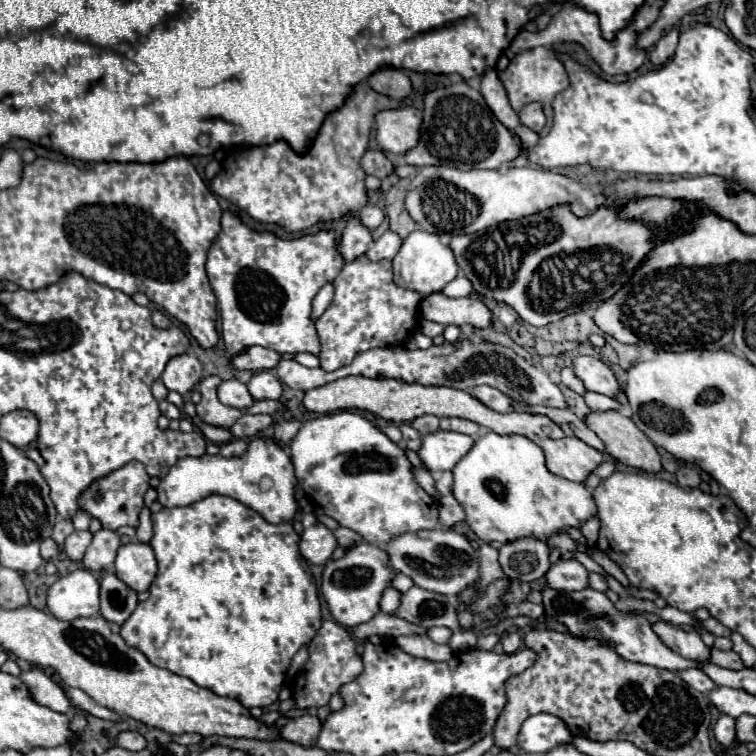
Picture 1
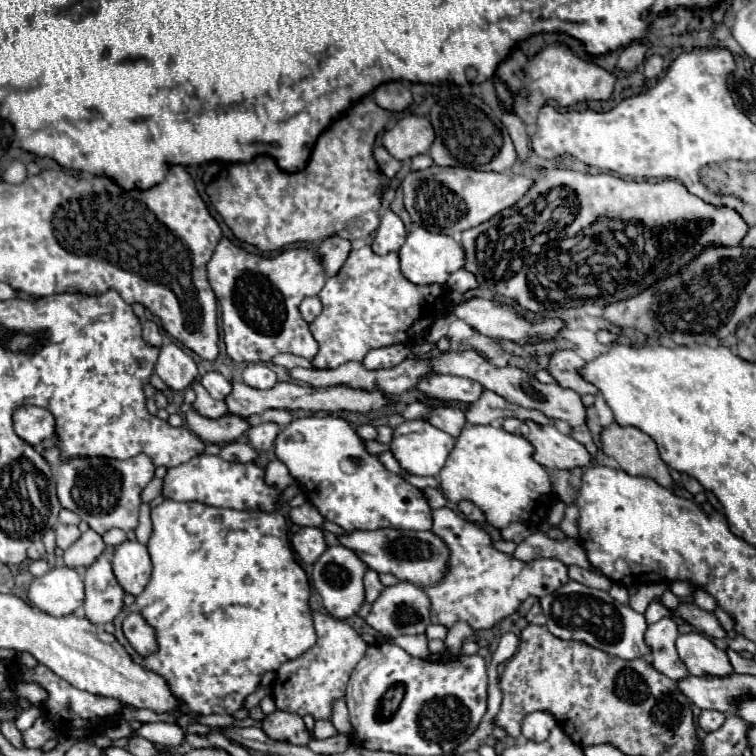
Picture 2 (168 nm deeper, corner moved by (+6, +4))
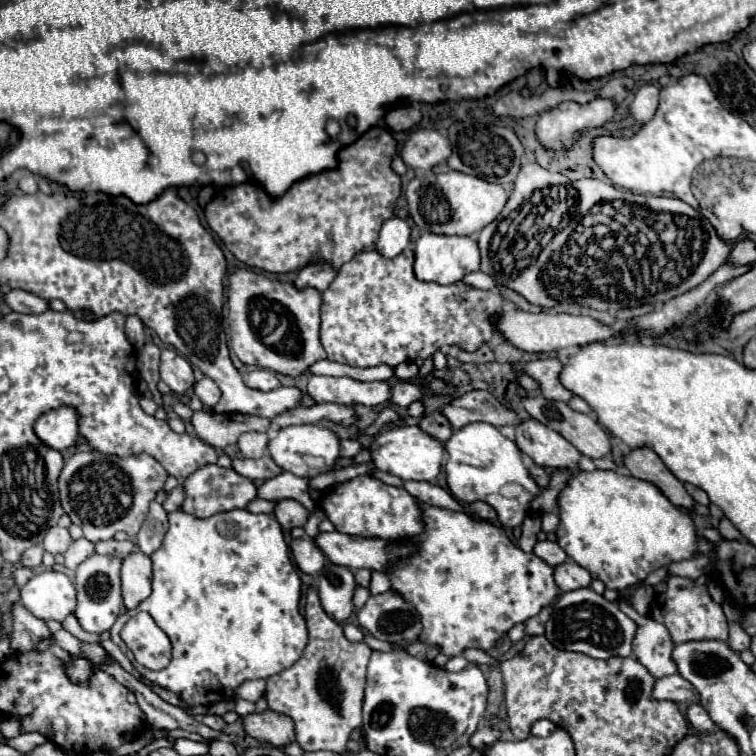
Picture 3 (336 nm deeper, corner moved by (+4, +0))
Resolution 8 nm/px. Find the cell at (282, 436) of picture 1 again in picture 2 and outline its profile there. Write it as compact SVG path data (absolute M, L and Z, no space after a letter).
M262 423L258 427L250 427L248 437L250 437L250 445L254 449L272 449L276 437L280 433L280 427L274 423Z

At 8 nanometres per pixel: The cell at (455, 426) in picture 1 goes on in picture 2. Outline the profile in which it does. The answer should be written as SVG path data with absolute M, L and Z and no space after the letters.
M434 407L428 413L428 421L434 427L450 433L452 437L458 437L458 433L462 433L462 429L466 427L466 415L456 407Z

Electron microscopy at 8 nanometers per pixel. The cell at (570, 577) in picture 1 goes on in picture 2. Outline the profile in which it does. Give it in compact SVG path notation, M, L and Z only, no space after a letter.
M442 507L436 509L432 515L434 533L442 537L452 551L446 577L438 585L424 589L432 601L432 623L452 627L456 619L460 619L466 621L472 629L488 629L496 625L500 619L512 615L528 595L542 597L570 581L568 567L562 565L562 561L516 561L510 555L492 549L490 535L474 523L466 521L460 513Z

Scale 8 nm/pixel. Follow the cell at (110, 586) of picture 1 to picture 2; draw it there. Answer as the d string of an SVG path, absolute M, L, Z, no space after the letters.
M98 557L86 569L84 585L86 585L84 613L92 623L104 625L122 611L126 593L118 585L112 573L112 565L106 557Z

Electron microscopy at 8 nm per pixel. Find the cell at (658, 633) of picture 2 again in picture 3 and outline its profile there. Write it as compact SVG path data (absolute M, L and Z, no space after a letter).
M626 601L618 603L620 611L636 621L636 637L632 641L632 655L650 671L652 677L666 677L676 673L676 665L670 657L674 643L668 629L650 617L636 613Z

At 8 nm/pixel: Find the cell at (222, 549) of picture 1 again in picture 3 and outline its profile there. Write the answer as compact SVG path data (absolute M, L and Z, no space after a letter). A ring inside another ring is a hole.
M232 509L208 519L198 519L184 511L174 511L168 515L168 519L170 527L162 547L150 555L154 565L152 595L136 609L120 615L110 629L112 641L120 645L120 649L142 673L142 677L178 693L190 705L210 705L222 697L222 691L232 693L248 679L270 677L294 665L308 643L308 631L306 621L298 611L300 577L296 575L296 569L288 557L288 545L284 541L282 529L278 529L276 517L266 513L254 515L246 509ZM138 611L148 611L156 625L164 629L172 641L172 661L162 671L150 671L136 663L132 651L120 639L120 629Z

